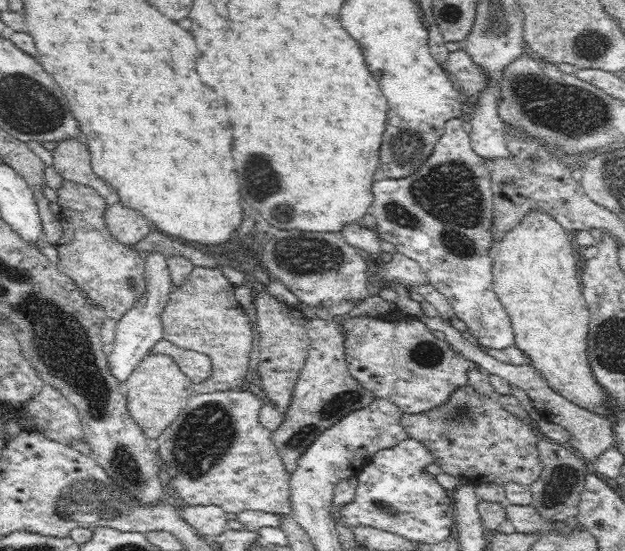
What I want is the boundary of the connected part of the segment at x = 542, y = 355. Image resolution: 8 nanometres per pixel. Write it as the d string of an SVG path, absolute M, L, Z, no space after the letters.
M531 208L523 220L515 226L511 226L508 230L505 230L503 238L495 240L492 251L492 279L493 279L493 290L501 301L503 308L507 311L509 318L511 319L511 324L514 332L514 344L517 348L520 348L530 359L533 368L537 369L547 381L549 385L557 392L557 394L562 395L563 398L573 402L581 408L595 410L597 413L607 413L606 406L606 394L602 392L602 389L598 387L595 381L595 377L592 376L591 369L589 369L589 363L587 363L587 353L585 353L585 346L587 346L587 324L590 320L590 312L588 311L588 304L584 299L583 293L581 292L581 285L579 282L579 277L577 277L577 261L575 261L574 250L571 249L571 244L569 243L569 236L567 235L566 229L563 229L557 221L549 213L545 213L542 209Z

